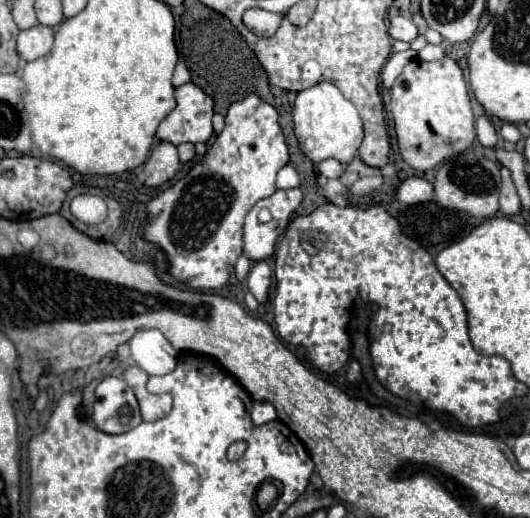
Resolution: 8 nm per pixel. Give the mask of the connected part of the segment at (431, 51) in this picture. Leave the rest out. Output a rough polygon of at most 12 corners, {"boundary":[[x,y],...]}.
{"boundary":[[426,45],[418,55],[424,61],[444,57],[440,45]]}

